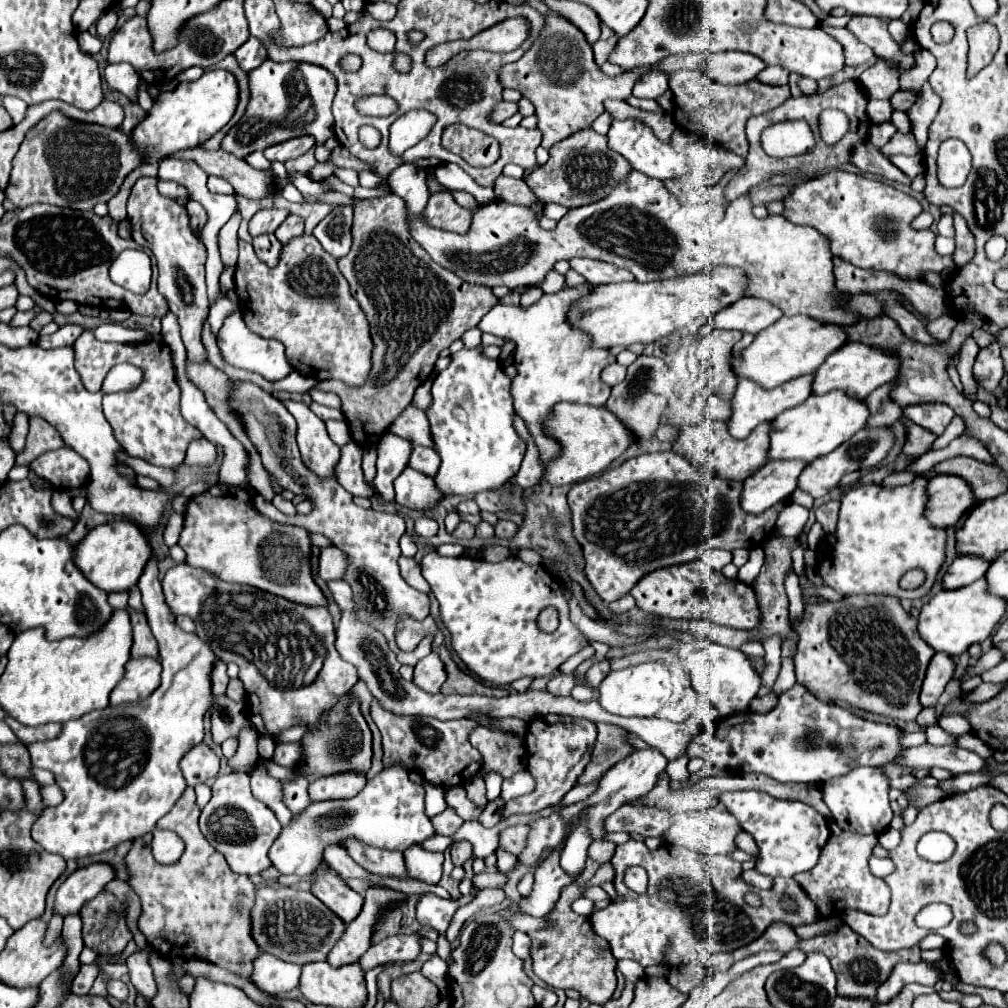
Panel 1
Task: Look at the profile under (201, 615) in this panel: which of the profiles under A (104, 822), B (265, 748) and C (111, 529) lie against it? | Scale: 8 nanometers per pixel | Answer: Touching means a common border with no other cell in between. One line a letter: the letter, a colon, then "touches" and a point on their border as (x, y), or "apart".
A: touches (164, 599)
B: touches (266, 735)
C: apart

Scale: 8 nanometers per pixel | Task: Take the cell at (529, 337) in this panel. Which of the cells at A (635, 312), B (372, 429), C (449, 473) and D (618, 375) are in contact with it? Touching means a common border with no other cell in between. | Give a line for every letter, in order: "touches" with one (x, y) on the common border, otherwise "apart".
A: touches (579, 330)
B: touches (485, 314)
C: touches (511, 397)
D: touches (601, 372)

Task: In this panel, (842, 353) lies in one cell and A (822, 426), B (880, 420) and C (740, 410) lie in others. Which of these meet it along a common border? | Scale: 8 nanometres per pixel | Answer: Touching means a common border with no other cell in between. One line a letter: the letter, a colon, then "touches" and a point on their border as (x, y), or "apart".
A: touches (841, 391)
B: touches (877, 387)
C: touches (811, 384)

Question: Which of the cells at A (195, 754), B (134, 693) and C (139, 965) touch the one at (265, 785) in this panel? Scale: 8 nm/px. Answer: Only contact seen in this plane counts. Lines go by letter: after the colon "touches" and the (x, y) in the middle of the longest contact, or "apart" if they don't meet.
A: apart
B: apart
C: apart

